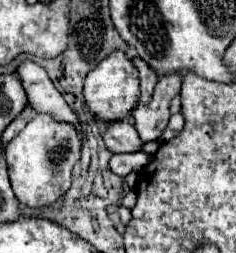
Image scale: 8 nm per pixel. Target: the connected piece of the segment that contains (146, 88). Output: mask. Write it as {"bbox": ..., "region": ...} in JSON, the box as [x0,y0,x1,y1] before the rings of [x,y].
{"bbox":[134,58,158,104],"region":[[[134,58],[134,66],[140,72],[140,92],[142,92],[140,102],[142,104],[148,104],[150,102],[150,96],[154,92],[154,84],[158,82],[158,74],[142,58]]]}

